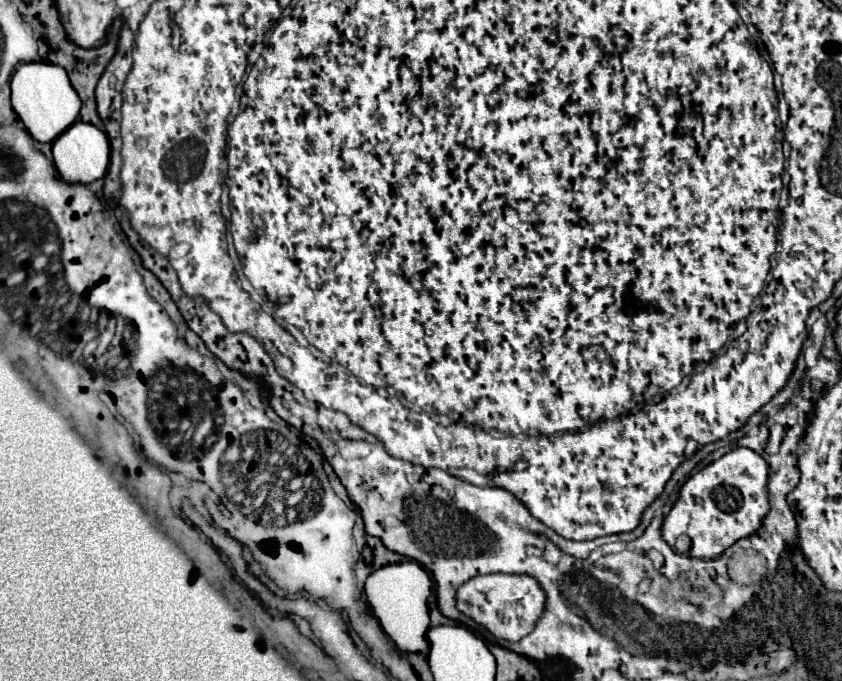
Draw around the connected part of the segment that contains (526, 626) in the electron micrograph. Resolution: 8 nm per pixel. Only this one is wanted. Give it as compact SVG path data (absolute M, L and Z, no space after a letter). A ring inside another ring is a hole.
M478 575L464 583L456 593L456 607L472 617L478 625L486 627L494 637L506 641L520 641L528 633L534 631L536 621L544 615L546 593L540 583L530 575Z

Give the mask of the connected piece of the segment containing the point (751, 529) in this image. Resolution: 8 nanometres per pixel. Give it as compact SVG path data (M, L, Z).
M736 447L684 483L676 505L664 519L662 537L674 547L680 535L688 535L692 539L690 555L710 561L718 559L736 541L756 533L768 511L768 463L756 451Z

